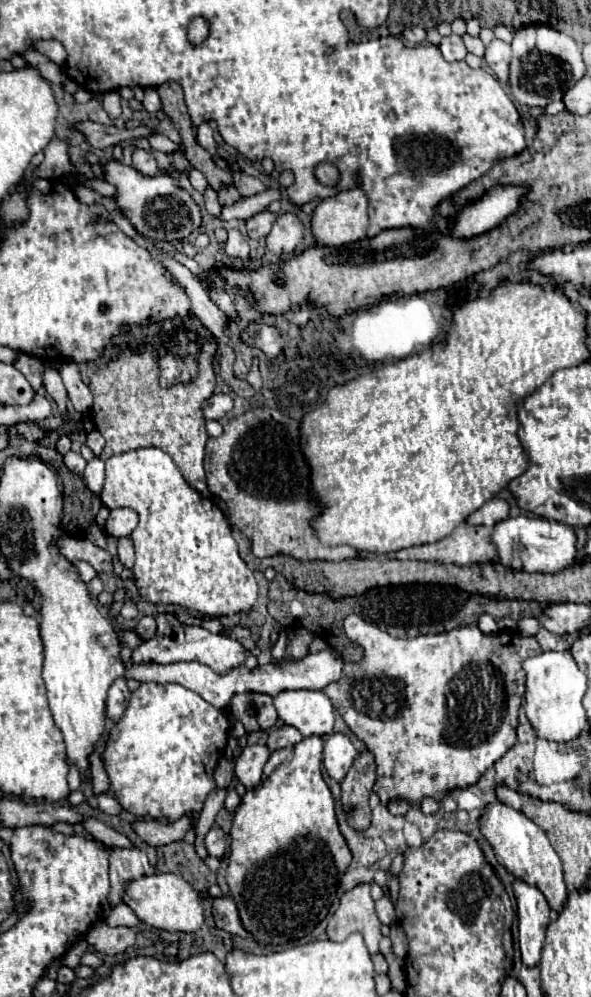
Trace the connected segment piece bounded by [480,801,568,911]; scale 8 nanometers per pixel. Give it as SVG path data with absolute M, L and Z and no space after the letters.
M494 801L494 803L488 803L484 813L480 815L480 833L492 845L498 863L502 863L514 877L526 881L528 885L538 887L554 911L562 909L568 897L564 875L562 875L562 863L556 851L552 849L552 845L548 843L548 837L544 835L544 831L540 831L540 827L532 823L532 819L528 819L526 815L520 815L520 811L500 801Z

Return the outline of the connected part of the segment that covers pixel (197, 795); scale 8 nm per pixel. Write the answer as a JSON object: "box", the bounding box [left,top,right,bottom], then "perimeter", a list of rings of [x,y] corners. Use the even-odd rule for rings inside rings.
{"box":[104,683,232,825],"perimeter":[[[142,683],[136,691],[132,691],[132,697],[130,697],[130,703],[128,703],[128,709],[124,711],[122,719],[112,727],[110,731],[110,737],[106,741],[106,751],[104,751],[104,767],[108,771],[108,777],[110,777],[110,791],[108,795],[112,795],[126,811],[130,811],[132,815],[136,817],[144,817],[144,819],[168,819],[168,823],[174,823],[178,819],[182,819],[184,815],[192,815],[194,817],[194,825],[196,825],[196,819],[204,807],[204,801],[206,797],[216,789],[216,781],[214,781],[214,769],[218,765],[218,759],[222,757],[224,753],[224,747],[226,747],[226,741],[228,741],[228,735],[230,735],[230,727],[232,727],[232,721],[230,721],[230,713],[228,709],[216,709],[212,707],[208,701],[204,701],[198,693],[178,685],[178,683],[166,683],[166,685],[156,685],[156,683]]]}

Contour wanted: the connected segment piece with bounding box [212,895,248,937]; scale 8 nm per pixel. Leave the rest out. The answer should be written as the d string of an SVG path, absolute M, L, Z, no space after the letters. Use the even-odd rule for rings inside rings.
M228 895L212 899L212 911L214 911L214 923L216 923L218 929L228 931L228 933L232 933L232 935L248 937L248 933L244 931L244 927L242 927L242 923L240 923L236 903L234 903Z

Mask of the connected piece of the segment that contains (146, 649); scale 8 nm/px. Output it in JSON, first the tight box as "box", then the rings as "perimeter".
{"box":[130,613,250,673],"perimeter":[[[160,613],[156,615],[158,633],[154,639],[148,639],[138,649],[134,649],[134,655],[130,661],[156,661],[156,663],[174,663],[174,661],[200,661],[208,667],[212,667],[216,673],[226,673],[246,661],[250,651],[246,651],[238,641],[216,635],[206,631],[204,627],[196,625],[182,625],[172,613]]]}

